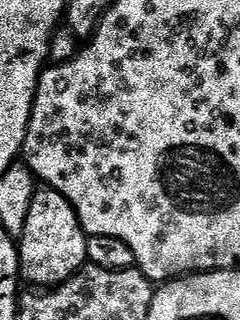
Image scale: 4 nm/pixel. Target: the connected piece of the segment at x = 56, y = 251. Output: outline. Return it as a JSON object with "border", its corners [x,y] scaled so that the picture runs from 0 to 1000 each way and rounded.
{"border":[[[188,578],[163,581],[133,616],[133,641],[117,653],[117,691],[100,691],[100,716],[75,763],[75,841],[96,875],[108,872],[158,903],[246,897],[254,884],[283,881],[308,856],[363,831],[358,750],[367,738],[333,703],[317,653],[233,591]]]}

